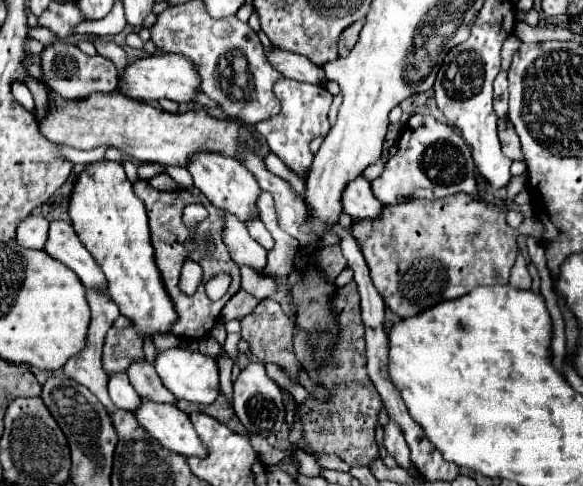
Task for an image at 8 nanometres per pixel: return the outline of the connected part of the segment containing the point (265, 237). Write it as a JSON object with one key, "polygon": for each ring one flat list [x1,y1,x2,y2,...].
{"polygon":[[254,216,254,218,250,218,250,222,246,224,246,228,248,228,248,232,250,232,250,236,254,238,254,240,258,240,266,250,270,250,272,246,274,246,274,240,272,240,272,236,270,236,270,232,264,228,264,224,262,224,262,220,258,218,258,216]]}

